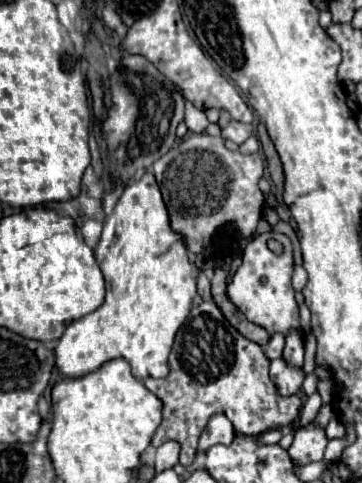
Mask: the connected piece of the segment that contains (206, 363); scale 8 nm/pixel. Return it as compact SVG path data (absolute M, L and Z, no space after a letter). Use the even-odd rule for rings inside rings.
M210 301L194 305L188 319L176 333L170 353L170 375L164 379L146 379L144 385L164 403L164 417L154 433L152 443L162 445L174 439L182 445L180 463L190 467L196 455L198 437L214 413L226 413L236 433L262 435L270 429L292 423L300 413L298 395L280 395L278 387L268 377L270 359L264 349L242 337Z

